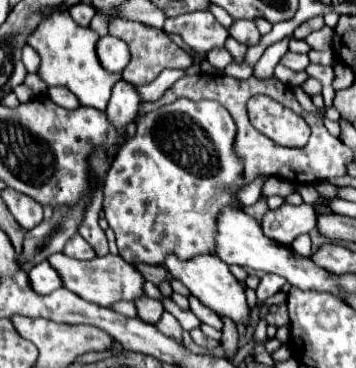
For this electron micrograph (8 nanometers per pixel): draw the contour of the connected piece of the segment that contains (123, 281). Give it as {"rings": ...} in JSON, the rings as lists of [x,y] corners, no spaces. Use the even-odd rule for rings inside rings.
{"rings":[[[53,253],[49,257],[49,263],[59,271],[63,285],[89,303],[109,307],[117,301],[135,301],[139,297],[145,297],[145,291],[143,291],[145,277],[131,263],[123,261],[119,255],[109,253],[105,257],[95,257],[89,261],[77,261],[63,253]]]}

